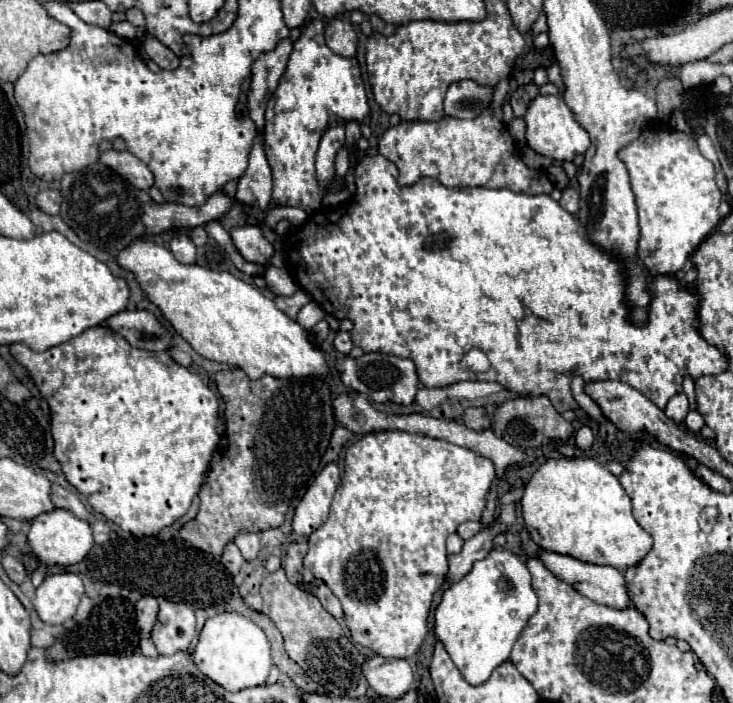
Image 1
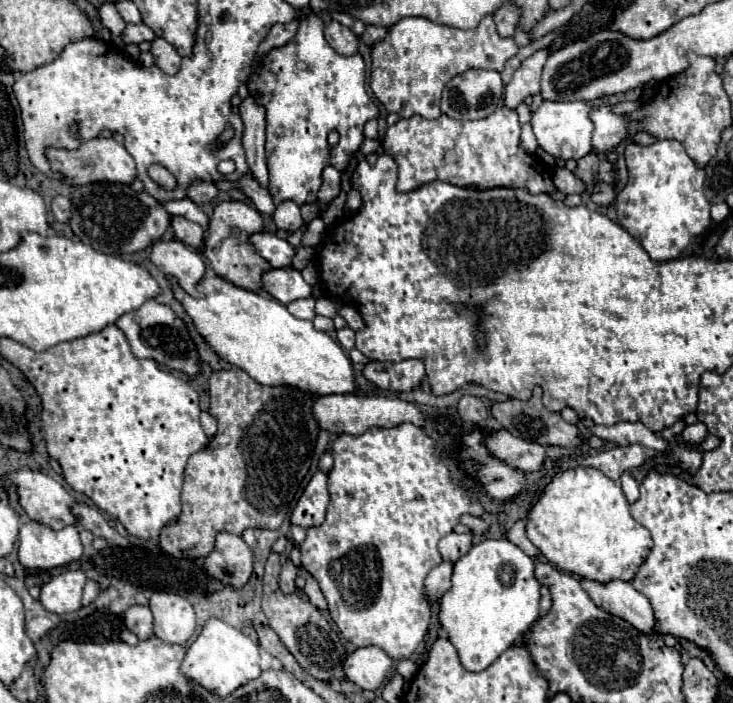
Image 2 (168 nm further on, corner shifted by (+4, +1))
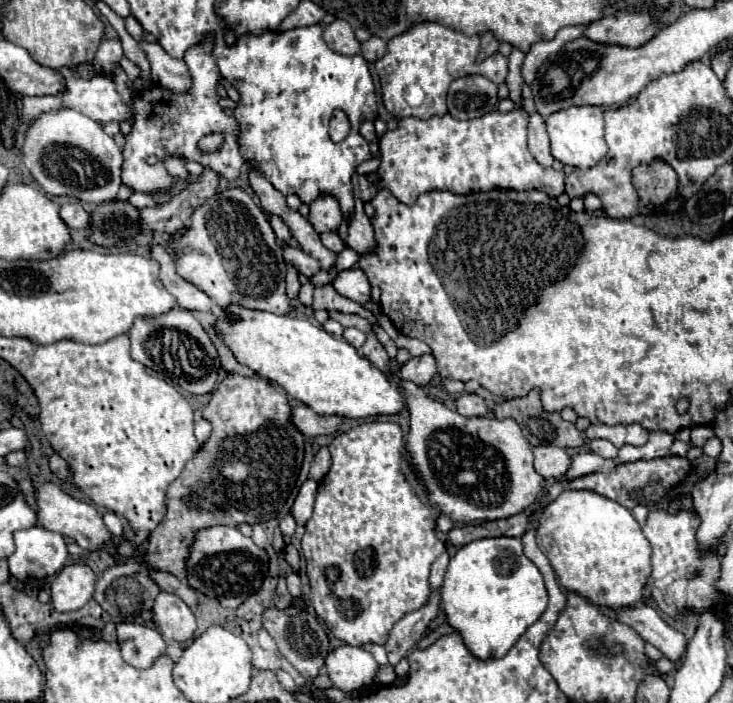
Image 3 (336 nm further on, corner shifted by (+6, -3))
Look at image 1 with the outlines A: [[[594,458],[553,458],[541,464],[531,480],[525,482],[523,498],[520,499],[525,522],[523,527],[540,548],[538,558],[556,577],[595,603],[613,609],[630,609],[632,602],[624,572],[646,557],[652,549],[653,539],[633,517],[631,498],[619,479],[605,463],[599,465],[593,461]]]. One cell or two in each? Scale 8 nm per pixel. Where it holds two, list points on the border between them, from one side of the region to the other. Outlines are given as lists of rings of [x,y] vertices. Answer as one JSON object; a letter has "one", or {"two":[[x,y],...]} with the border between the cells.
{"A":{"two":[[540,550],[544,549],[567,554],[585,562],[607,564],[624,571]]}}

